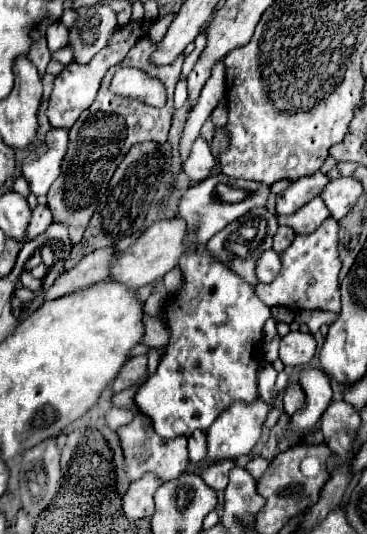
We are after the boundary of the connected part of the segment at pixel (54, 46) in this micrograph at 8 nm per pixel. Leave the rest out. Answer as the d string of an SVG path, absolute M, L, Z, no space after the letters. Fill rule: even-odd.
M58 22L58 24L54 24L54 28L48 28L48 38L46 40L48 40L48 48L52 52L56 52L56 50L60 50L68 44L68 30L64 28L62 22Z

